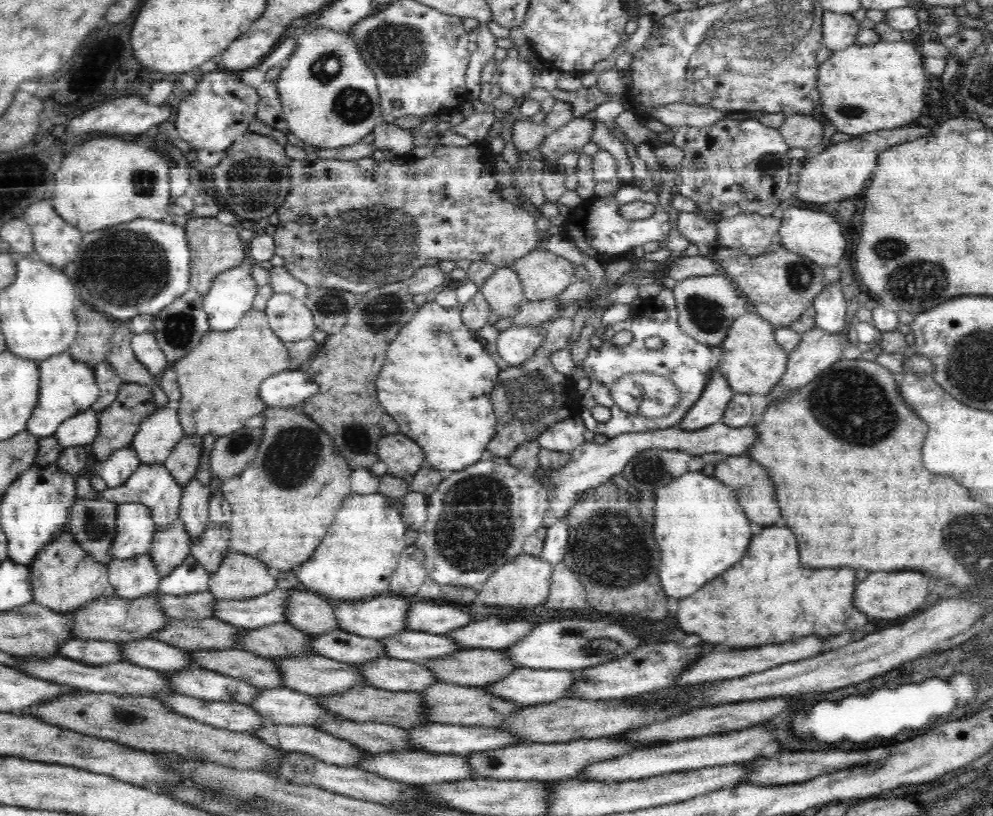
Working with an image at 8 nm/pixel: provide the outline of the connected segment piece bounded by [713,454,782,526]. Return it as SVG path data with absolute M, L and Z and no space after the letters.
M747 454L727 455L725 459L718 461L714 468L713 476L722 481L726 486L735 490L738 504L744 510L750 523L756 523L762 526L766 524L778 524L780 508L776 504L774 496L774 484L768 476L768 472L754 460L750 460Z

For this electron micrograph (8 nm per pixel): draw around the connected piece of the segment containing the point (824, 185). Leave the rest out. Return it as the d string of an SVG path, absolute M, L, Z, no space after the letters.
M910 124L890 130L878 130L852 137L847 141L830 146L822 154L810 158L804 166L798 192L795 196L799 202L816 202L826 204L834 200L846 200L850 196L856 196L862 188L866 188L866 180L870 180L870 172L874 172L879 153L894 144L902 144L906 140L918 140L918 136L926 136L932 130L925 125Z

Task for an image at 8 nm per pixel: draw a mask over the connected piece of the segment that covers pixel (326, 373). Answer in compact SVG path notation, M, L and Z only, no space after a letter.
M390 283L365 292L358 299L354 308L350 308L346 325L340 332L328 336L328 340L322 344L320 350L316 350L312 360L304 366L308 376L314 378L314 382L320 386L320 392L303 401L304 415L308 415L314 422L322 426L324 432L328 432L334 438L334 446L338 448L340 455L344 457L351 470L370 468L378 462L378 442L382 436L380 418L385 413L383 406L376 398L374 392L374 380L384 364L386 348L396 338L396 335L418 313L419 307L412 301L414 295L407 290L407 283Z

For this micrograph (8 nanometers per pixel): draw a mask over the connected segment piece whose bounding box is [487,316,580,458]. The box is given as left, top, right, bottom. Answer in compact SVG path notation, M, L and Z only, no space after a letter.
M558 317L548 324L548 330L538 350L524 363L501 370L497 386L490 392L497 418L497 433L488 443L487 451L498 458L510 458L519 445L537 440L542 432L561 420L580 415L578 391L569 376L559 373L550 360L552 352L569 349L573 318Z

